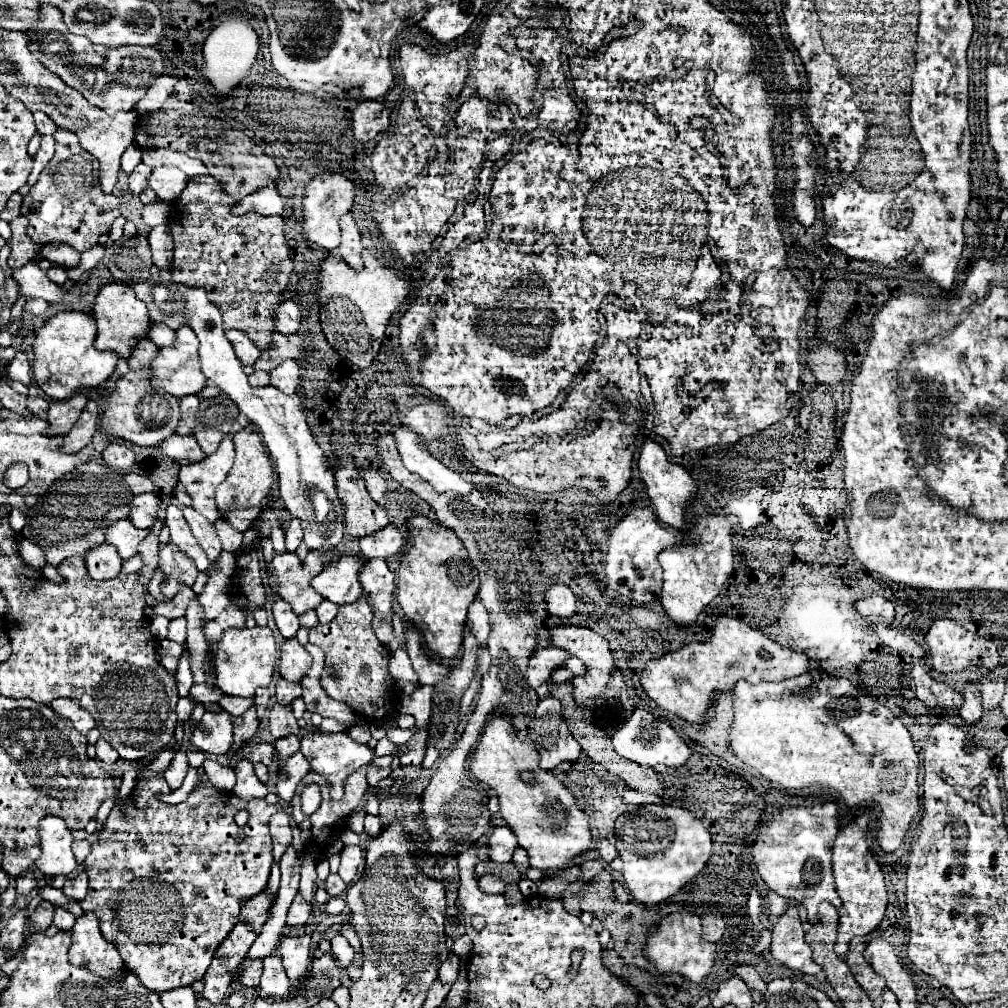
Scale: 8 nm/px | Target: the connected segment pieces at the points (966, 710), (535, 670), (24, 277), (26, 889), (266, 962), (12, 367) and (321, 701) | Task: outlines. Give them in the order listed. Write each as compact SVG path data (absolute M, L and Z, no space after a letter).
M965 684L963 690L963 706L959 708L959 716L965 720L965 724L977 724L983 716L983 706L981 706L981 692L977 684Z
M543 648L535 650L535 654L529 658L529 666L525 672L527 684L531 688L539 688L543 682L549 680L551 672L561 666L561 662L569 656L569 652L563 652L561 648Z
M29 262L23 268L13 270L13 278L21 288L21 296L25 298L39 296L49 304L57 304L61 298L67 296L67 292L61 286L51 284L51 280L47 280L45 272L41 272L41 268L35 262Z
M19 876L17 878L17 894L31 894L37 888L37 880L29 876Z
M277 954L263 958L263 974L261 974L259 990L265 998L283 998L289 994L289 978Z
M17 352L13 360L9 360L7 364L7 378L11 380L19 380L25 386L31 384L31 372L29 372L29 362L27 356L23 352Z
M305 644L305 648L307 648L307 652L309 652L311 660L313 660L311 666L309 666L309 670L307 670L307 674L301 678L303 702L305 702L307 710L309 710L309 712L315 712L315 714L319 714L319 716L323 716L323 718L333 718L333 720L345 724L347 728L351 728L353 722L355 722L355 712L353 712L347 704L331 700L331 698L323 692L323 688L321 688L321 684L319 684L321 670L325 668L321 648L315 648L313 644Z

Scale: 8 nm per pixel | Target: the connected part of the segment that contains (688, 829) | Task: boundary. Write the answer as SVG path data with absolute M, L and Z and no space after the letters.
M659 806L659 812L643 810L643 814L625 814L615 822L617 852L623 860L623 882L631 896L645 906L655 906L677 894L707 864L713 844L705 830L689 810L675 806Z

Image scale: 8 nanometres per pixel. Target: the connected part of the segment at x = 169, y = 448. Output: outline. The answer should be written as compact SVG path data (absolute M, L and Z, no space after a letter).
M173 434L171 438L165 438L157 448L171 460L195 460L195 462L201 462L205 458L205 454L201 452L201 448L199 448L199 444L197 444L197 440L193 436Z

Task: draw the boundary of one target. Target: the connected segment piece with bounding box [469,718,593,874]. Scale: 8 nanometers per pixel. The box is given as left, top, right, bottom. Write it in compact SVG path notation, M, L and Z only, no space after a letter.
M491 718L469 760L471 778L485 782L495 790L499 814L505 826L513 830L519 846L527 850L533 868L545 872L561 872L577 854L593 844L589 816L579 810L571 792L553 776L539 768L539 754L531 738L519 738L515 728L503 718Z

